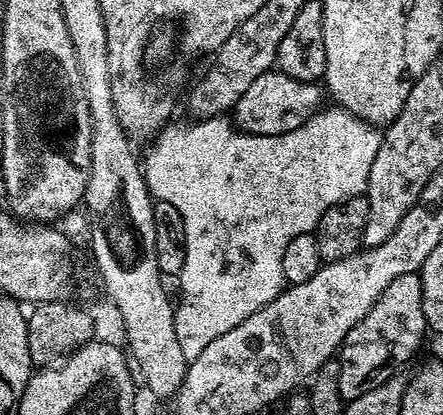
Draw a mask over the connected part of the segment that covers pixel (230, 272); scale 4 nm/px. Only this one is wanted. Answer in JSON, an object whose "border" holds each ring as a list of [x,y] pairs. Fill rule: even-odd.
{"border":[[[337,105],[316,112],[300,129],[279,135],[245,134],[226,117],[187,122],[179,127],[167,125],[158,132],[149,144],[146,159],[144,155],[144,174],[151,196],[172,205],[184,221],[186,256],[184,269],[176,279],[182,282],[186,303],[177,304],[174,324],[180,350],[189,361],[200,357],[216,337],[236,329],[240,321],[252,317],[282,292],[287,286],[284,249],[293,239],[311,234],[332,205],[365,196],[383,132]],[[265,151],[267,163],[262,163]]]}

